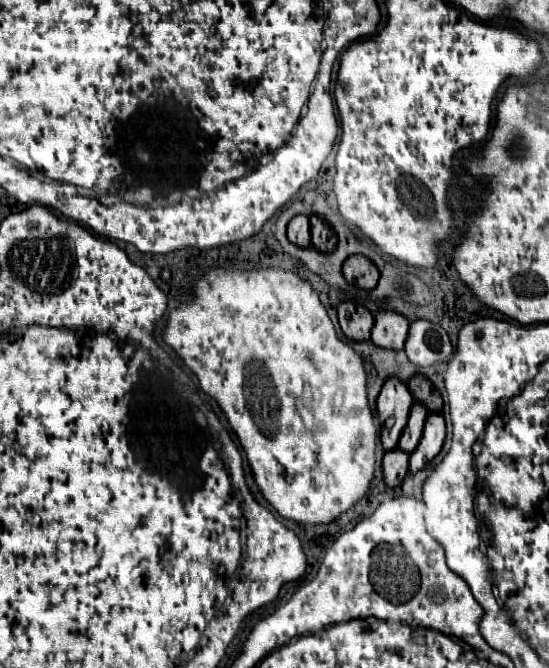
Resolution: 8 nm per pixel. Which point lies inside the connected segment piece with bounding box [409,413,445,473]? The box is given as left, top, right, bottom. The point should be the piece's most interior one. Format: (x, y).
(434, 433)

